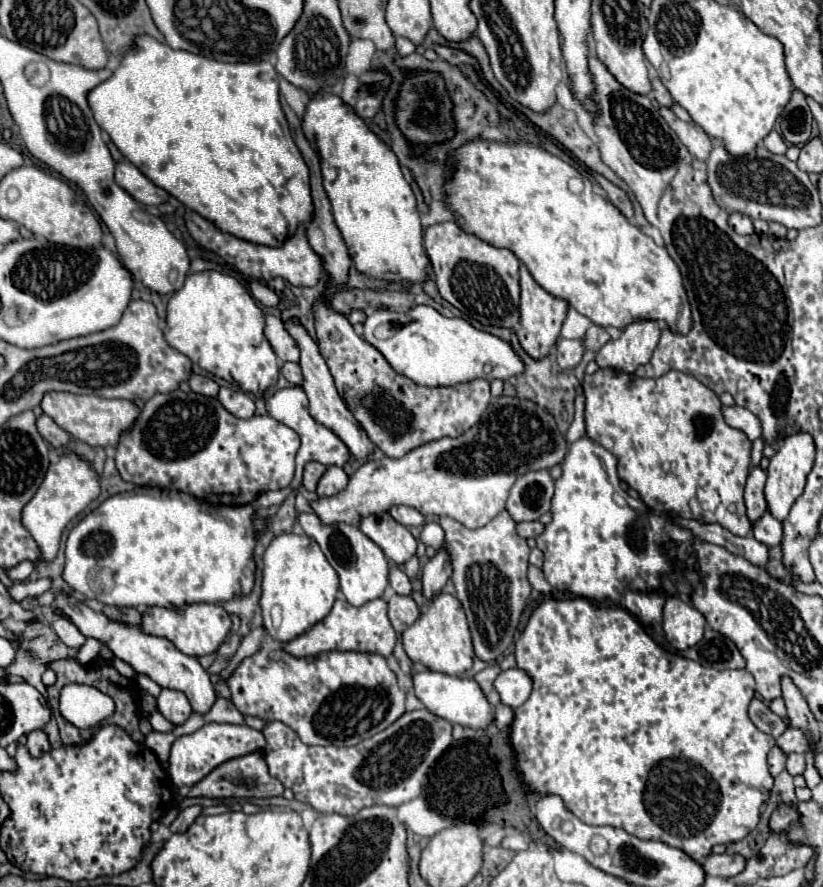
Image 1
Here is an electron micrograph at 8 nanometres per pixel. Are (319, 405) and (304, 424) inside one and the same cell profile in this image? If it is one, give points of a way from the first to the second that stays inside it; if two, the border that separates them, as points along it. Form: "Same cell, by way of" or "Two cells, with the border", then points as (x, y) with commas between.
Two cells, with the border (302, 386), (304, 393), (306, 393), (309, 399), (308, 409), (310, 415), (318, 423), (325, 425), (342, 439), (351, 454)

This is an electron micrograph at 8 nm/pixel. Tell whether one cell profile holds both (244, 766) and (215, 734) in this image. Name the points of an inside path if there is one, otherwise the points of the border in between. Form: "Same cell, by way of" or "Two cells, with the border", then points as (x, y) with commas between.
Two cells, with the border (202, 779), (205, 779), (206, 775), (209, 775), (222, 763), (230, 761), (230, 759), (244, 757), (244, 755), (249, 755), (250, 753), (263, 752)

